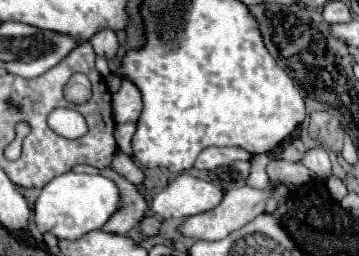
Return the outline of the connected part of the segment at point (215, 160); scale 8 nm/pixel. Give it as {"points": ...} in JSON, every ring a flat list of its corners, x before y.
{"points":[[210,146,206,148,198,160,196,160,196,166,198,170,214,170,218,166,228,166,228,162,236,162,236,160,250,160,252,154,242,150,242,148,236,148,236,146,230,146,230,148,216,148,216,146]]}

